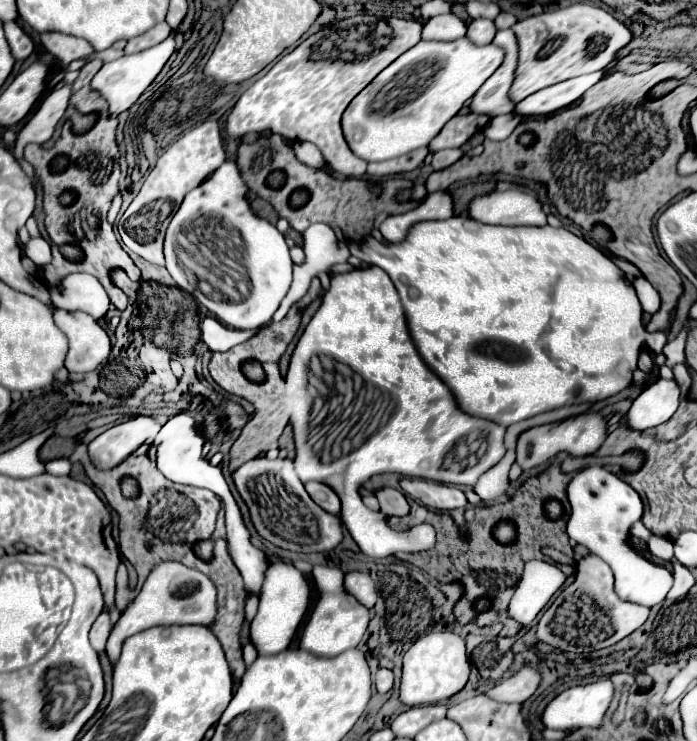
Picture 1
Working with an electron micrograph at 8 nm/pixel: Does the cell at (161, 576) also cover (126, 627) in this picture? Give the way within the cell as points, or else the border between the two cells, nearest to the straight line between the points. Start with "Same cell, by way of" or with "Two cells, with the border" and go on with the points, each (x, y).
Same cell, by way of (149, 604)

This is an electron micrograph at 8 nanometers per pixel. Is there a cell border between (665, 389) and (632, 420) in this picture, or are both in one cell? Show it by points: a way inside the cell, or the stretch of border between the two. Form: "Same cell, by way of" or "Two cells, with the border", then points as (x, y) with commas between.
Same cell, by way of (650, 407)

